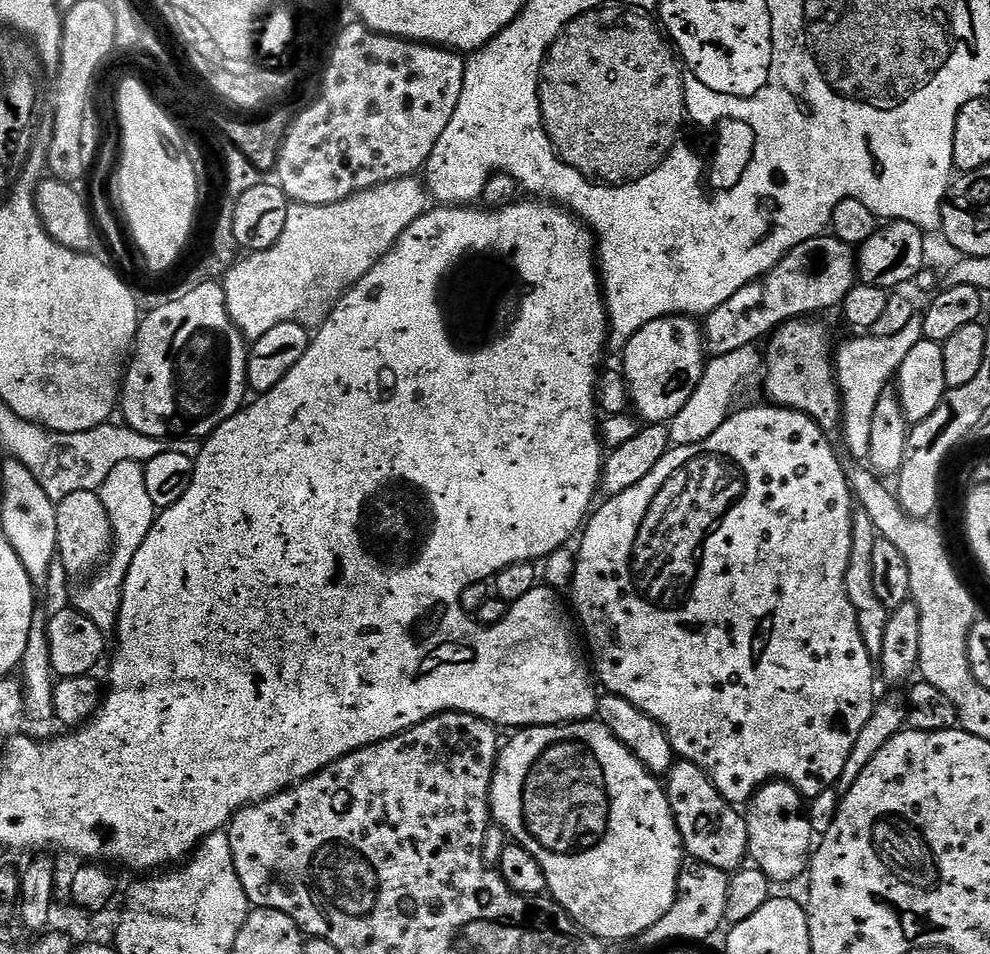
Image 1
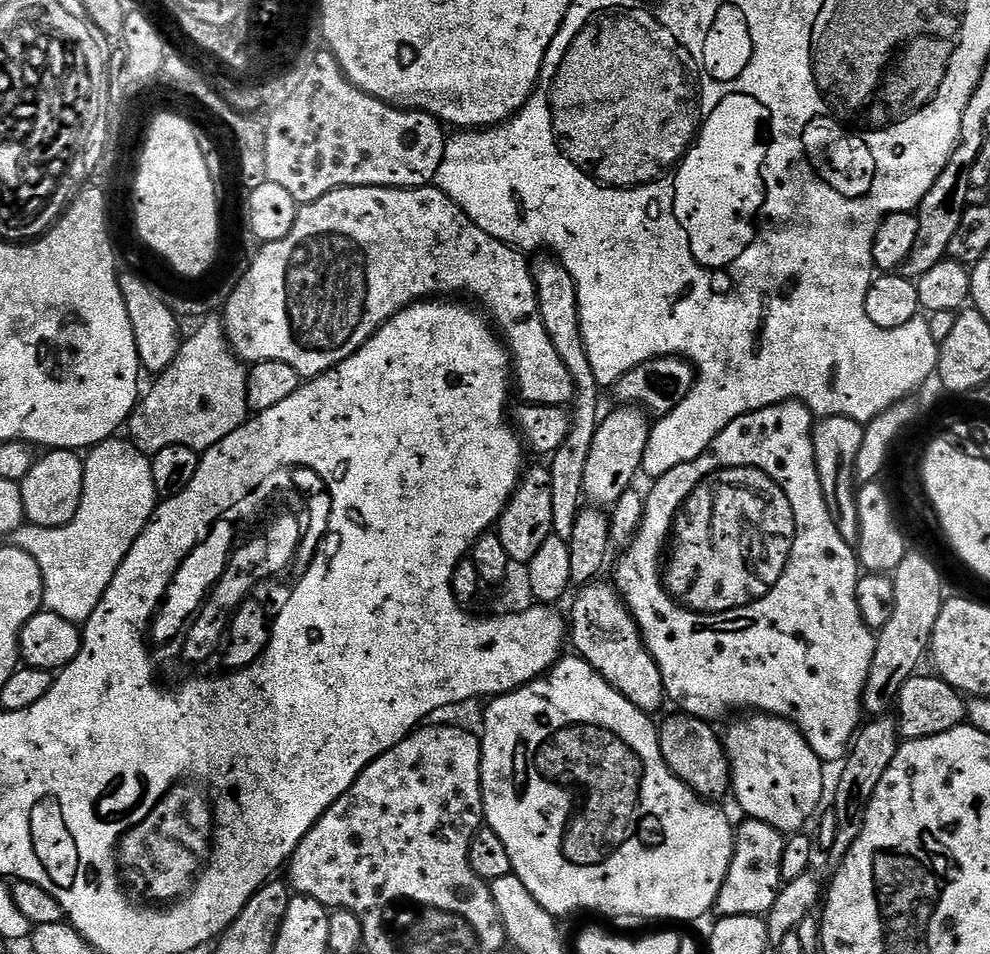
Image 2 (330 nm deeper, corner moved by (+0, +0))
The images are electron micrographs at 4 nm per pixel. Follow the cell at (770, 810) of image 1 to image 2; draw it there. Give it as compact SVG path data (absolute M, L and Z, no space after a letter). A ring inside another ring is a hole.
M748 714L745 720L736 720L722 736L724 749L727 752L731 768L731 795L736 795L745 817L761 820L785 834L796 834L808 819L812 820L821 807L820 799L824 796L825 765L810 750L806 738L788 720L777 716Z

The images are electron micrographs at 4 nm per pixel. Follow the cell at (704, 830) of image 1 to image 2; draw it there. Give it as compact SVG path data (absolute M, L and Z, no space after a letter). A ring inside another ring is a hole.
M675 714L659 725L659 749L672 773L704 799L718 800L731 789L731 768L723 741L709 721Z

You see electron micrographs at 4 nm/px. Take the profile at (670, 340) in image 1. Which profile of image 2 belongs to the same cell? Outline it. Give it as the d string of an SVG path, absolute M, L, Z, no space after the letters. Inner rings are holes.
M620 406L608 417L599 421L594 434L593 446L586 461L583 495L593 505L613 506L622 498L622 494L636 484L636 475L641 475L644 466L644 455L648 445L650 420L643 411L632 406Z

